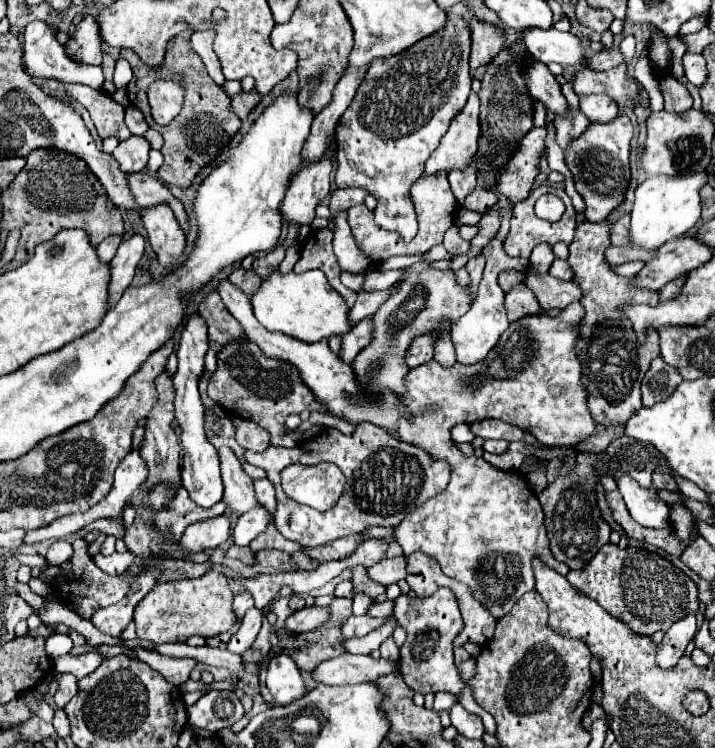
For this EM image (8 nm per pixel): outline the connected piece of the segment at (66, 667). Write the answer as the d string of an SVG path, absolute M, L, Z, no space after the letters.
M89 652L89 654L83 654L83 656L71 656L71 654L65 654L65 656L59 656L53 660L55 666L53 670L63 674L73 674L75 678L83 678L87 674L91 674L101 662L103 662L103 656L99 656L97 652Z

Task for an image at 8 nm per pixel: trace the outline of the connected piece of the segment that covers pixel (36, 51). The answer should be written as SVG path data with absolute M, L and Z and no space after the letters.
M41 20L31 22L23 32L23 40L25 40L23 42L23 68L27 70L27 74L33 78L33 82L39 88L43 88L45 80L61 80L61 82L87 84L95 90L101 90L101 86L103 86L101 66L83 66L83 64L75 64L73 60L69 60L63 52L63 46L55 38L53 28L47 22L41 22Z

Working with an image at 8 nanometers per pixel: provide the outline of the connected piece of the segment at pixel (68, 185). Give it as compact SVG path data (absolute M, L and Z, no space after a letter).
M33 150L27 156L27 166L15 176L11 186L1 192L3 206L3 226L1 238L7 236L11 228L21 230L19 246L9 264L3 270L19 268L33 256L39 242L51 240L63 228L81 228L91 236L91 244L99 246L109 236L125 234L121 212L109 202L107 192L101 182L91 174L87 164L75 154L63 154L63 150Z

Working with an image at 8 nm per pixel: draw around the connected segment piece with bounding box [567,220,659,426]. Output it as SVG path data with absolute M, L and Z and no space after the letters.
M577 222L579 230L575 230L575 242L569 244L569 266L573 270L573 282L577 282L583 290L583 298L581 298L581 304L585 308L585 320L581 324L581 330L579 330L579 338L577 338L577 358L583 366L583 384L589 392L589 410L591 410L591 416L597 424L601 426L619 426L619 424L625 424L639 408L641 408L641 380L643 380L643 374L649 370L649 364L653 358L659 356L659 336L655 330L649 330L647 332L647 340L641 344L631 328L631 322L627 318L621 316L619 312L619 306L621 304L657 304L659 302L659 296L655 292L645 292L645 290L633 290L629 288L629 282L631 278L623 278L623 276L617 276L615 272L611 272L609 268L609 262L605 260L603 252L605 248L609 246L609 222Z

